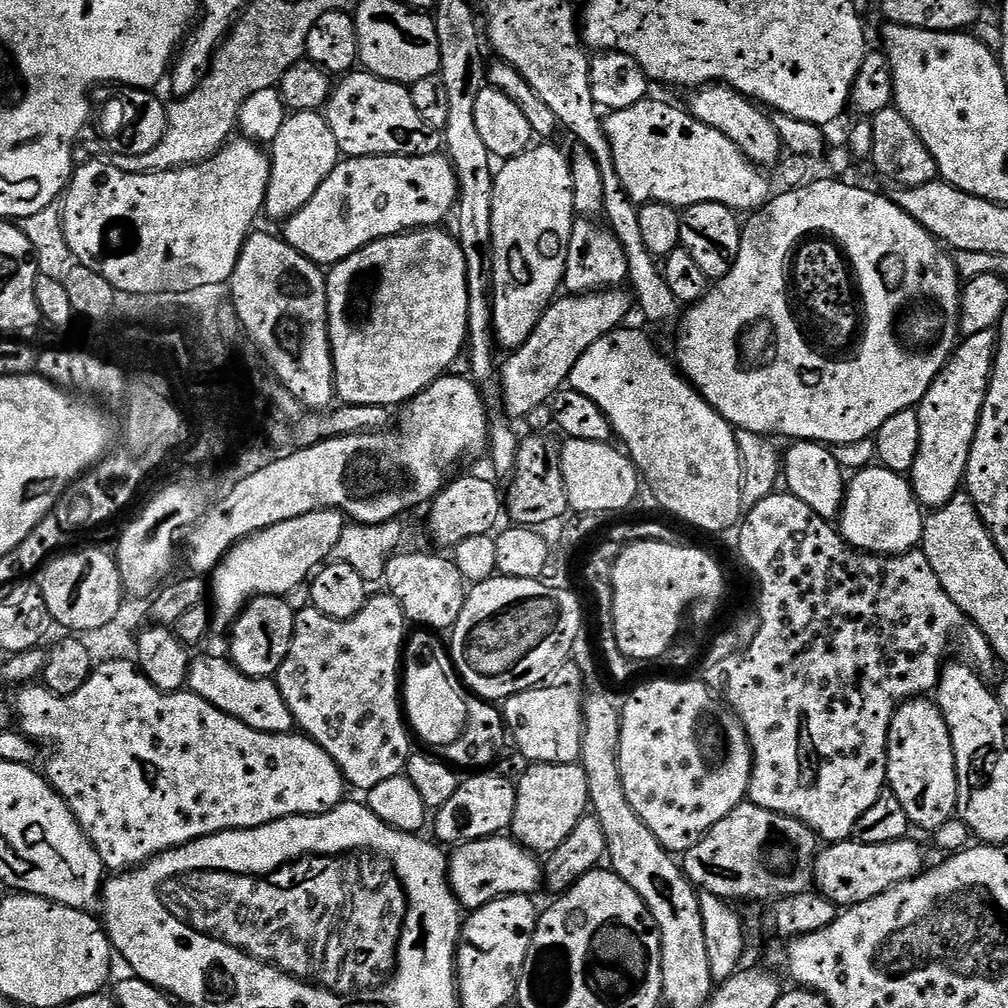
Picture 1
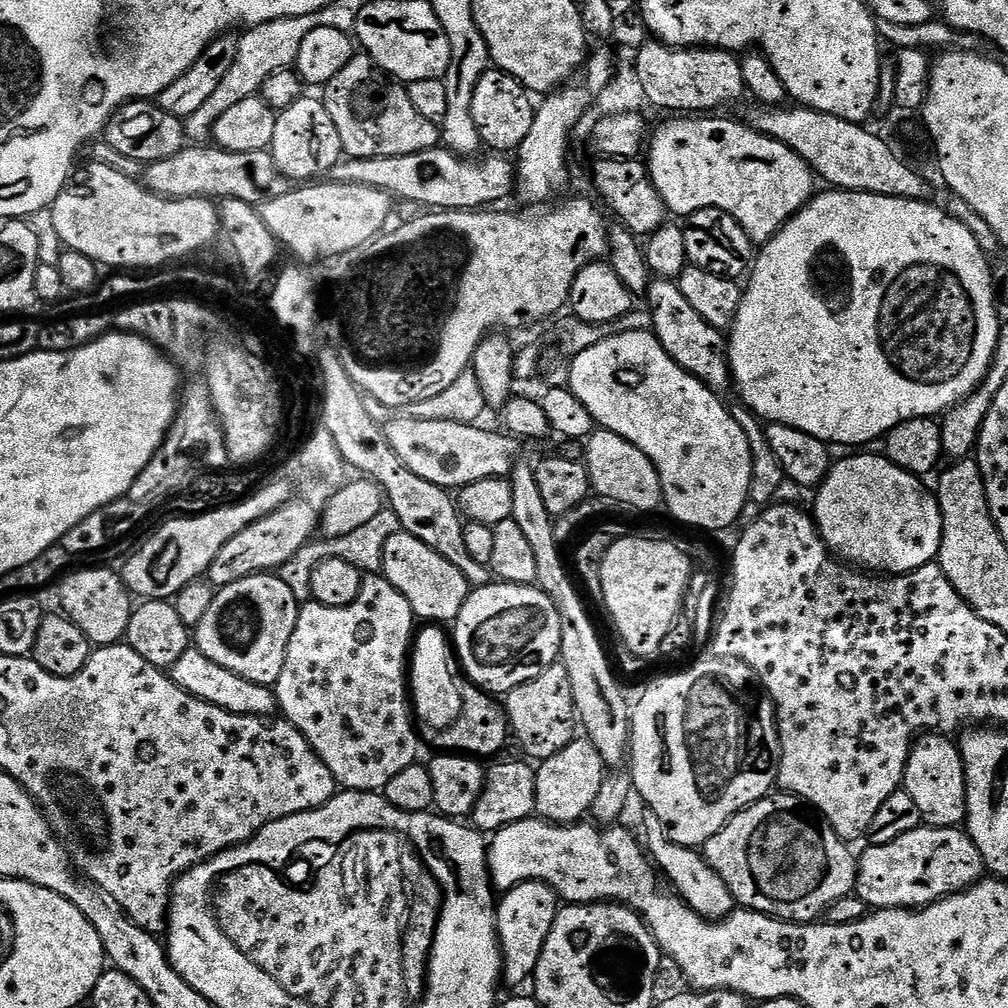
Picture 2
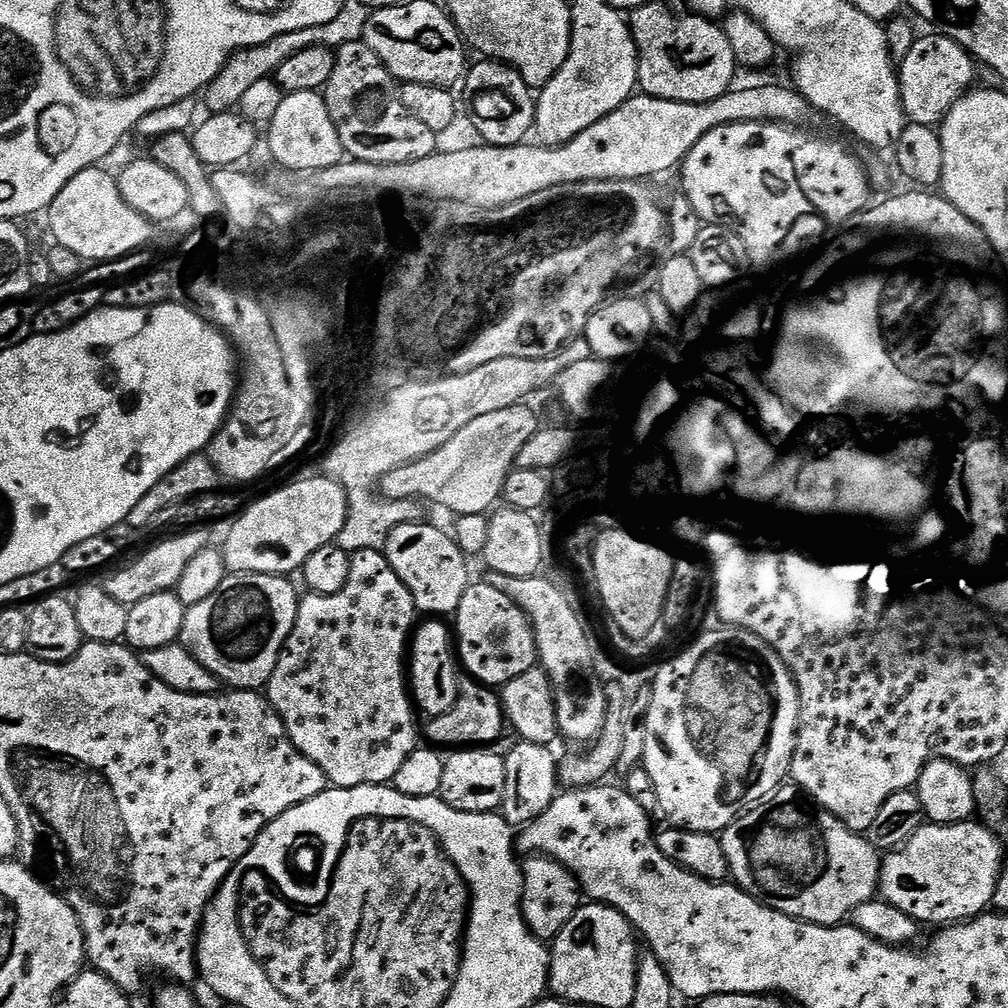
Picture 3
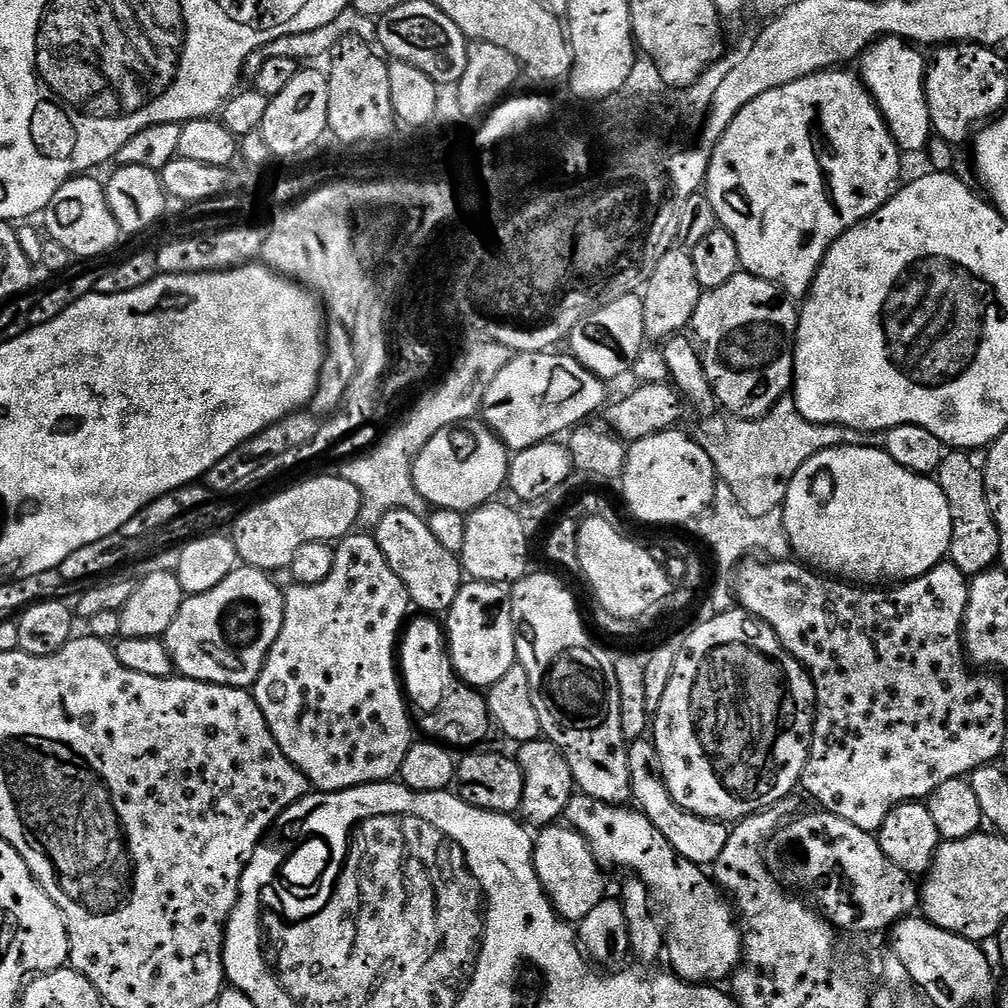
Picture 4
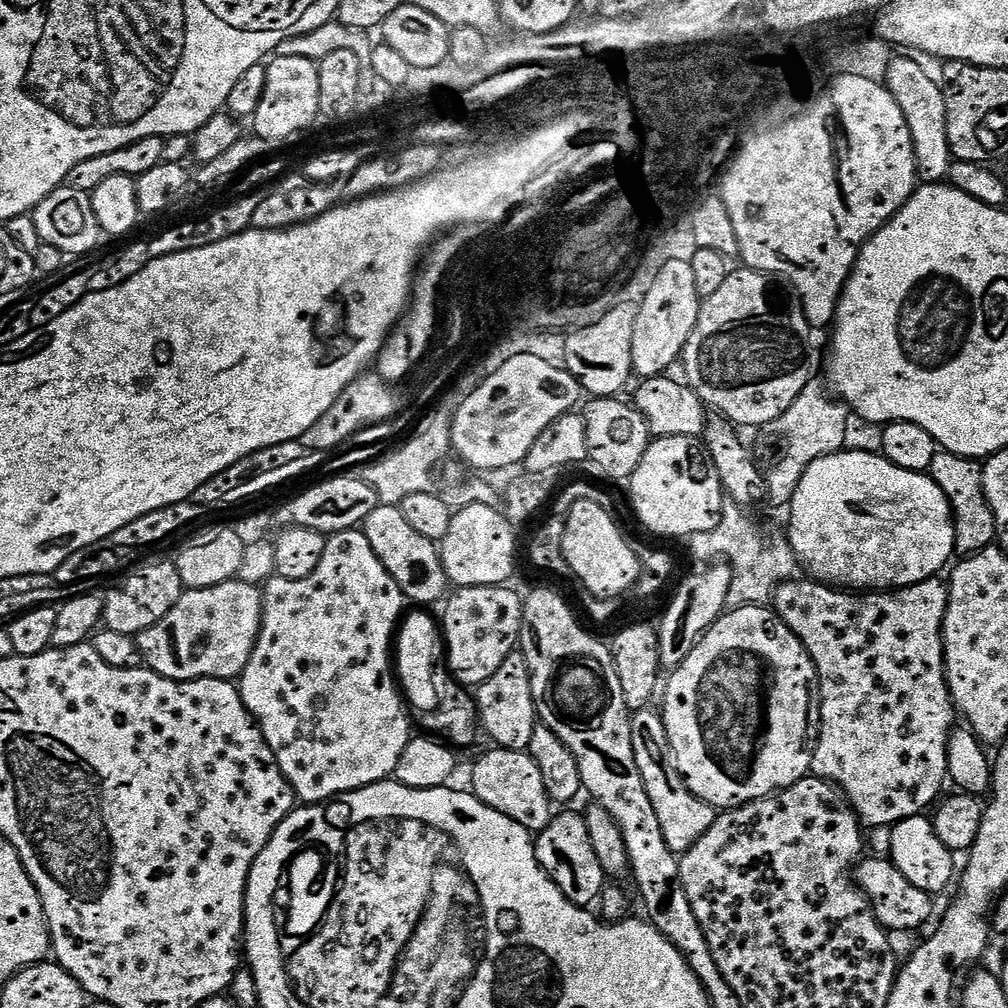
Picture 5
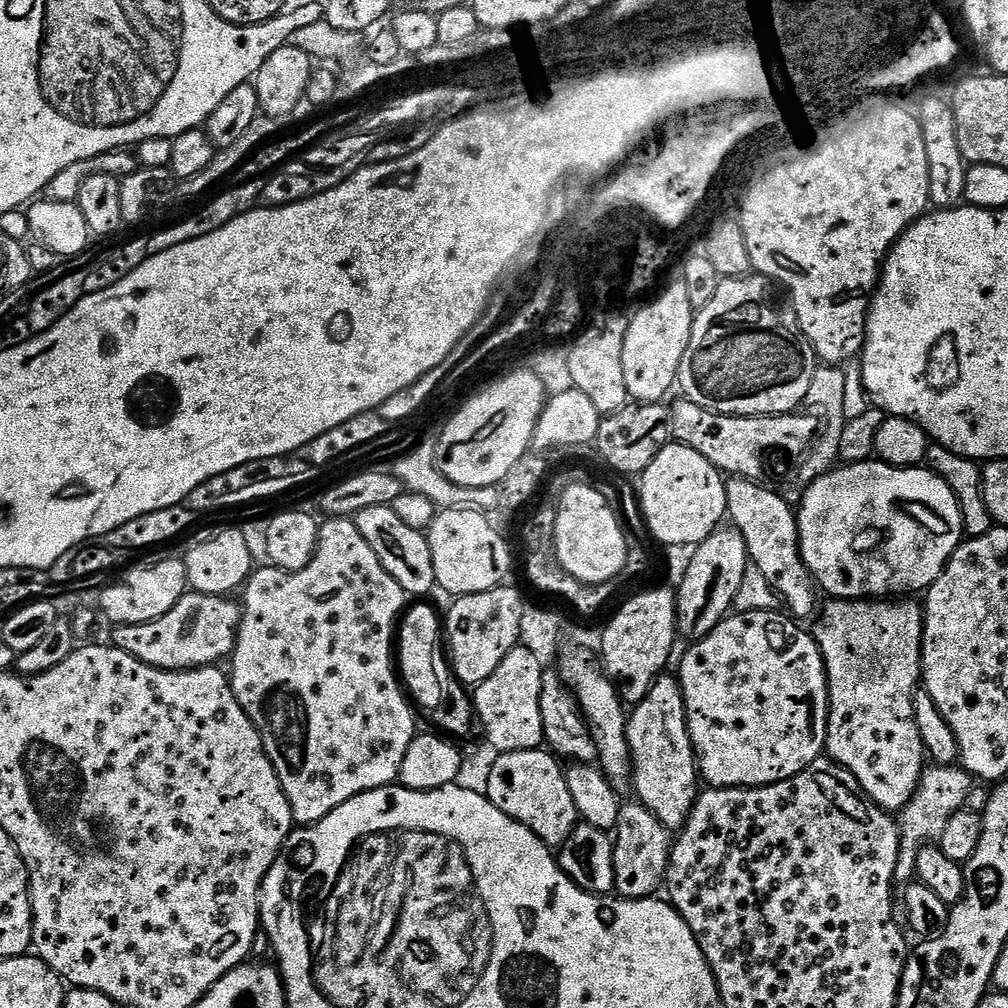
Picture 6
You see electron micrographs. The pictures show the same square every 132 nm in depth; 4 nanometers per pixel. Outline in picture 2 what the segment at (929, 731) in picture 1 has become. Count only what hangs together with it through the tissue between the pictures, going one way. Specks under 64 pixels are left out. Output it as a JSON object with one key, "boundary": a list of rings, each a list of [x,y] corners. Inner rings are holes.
{"boundary":[[[924,734],[913,743],[908,751],[908,761],[904,771],[903,791],[914,798],[920,819],[934,828],[955,828],[965,823],[967,814],[966,778],[963,758],[959,747],[951,744],[944,734]]]}

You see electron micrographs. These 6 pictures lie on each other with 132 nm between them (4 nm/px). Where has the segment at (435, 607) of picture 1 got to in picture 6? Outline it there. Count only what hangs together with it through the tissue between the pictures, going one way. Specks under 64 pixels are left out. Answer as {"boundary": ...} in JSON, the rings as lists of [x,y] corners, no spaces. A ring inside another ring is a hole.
{"boundary":[[[386,504],[370,506],[356,513],[354,519],[358,534],[362,534],[366,542],[370,542],[370,550],[378,554],[378,562],[382,562],[386,574],[390,574],[390,578],[394,578],[394,582],[402,586],[404,593],[409,597],[416,596],[412,598],[424,598],[428,591],[436,588],[434,560],[430,558],[430,544],[425,533],[404,525],[398,514],[394,514],[391,506]]]}

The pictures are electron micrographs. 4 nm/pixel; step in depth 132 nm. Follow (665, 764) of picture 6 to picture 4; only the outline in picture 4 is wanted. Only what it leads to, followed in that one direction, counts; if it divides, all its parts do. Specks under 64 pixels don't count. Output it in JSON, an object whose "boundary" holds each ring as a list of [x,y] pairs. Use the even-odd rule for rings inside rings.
{"boundary":[[[651,739],[633,740],[628,746],[628,769],[632,783],[632,800],[635,807],[644,813],[650,822],[674,846],[674,850],[682,858],[701,866],[715,865],[718,854],[726,847],[726,838],[730,831],[727,823],[718,820],[707,820],[698,814],[690,814],[670,794],[662,774],[662,762],[658,758],[658,750]]]}

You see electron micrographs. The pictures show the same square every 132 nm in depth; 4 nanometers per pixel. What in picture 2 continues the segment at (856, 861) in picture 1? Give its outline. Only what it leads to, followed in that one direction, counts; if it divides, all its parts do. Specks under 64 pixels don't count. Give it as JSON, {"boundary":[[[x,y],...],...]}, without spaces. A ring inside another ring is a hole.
{"boundary":[[[921,826],[902,834],[902,838],[894,838],[894,842],[872,844],[864,853],[859,853],[856,865],[855,895],[860,897],[869,909],[882,908],[925,908],[955,892],[962,892],[975,884],[985,875],[986,869],[978,846],[968,836],[967,831],[955,828],[934,828]]]}

